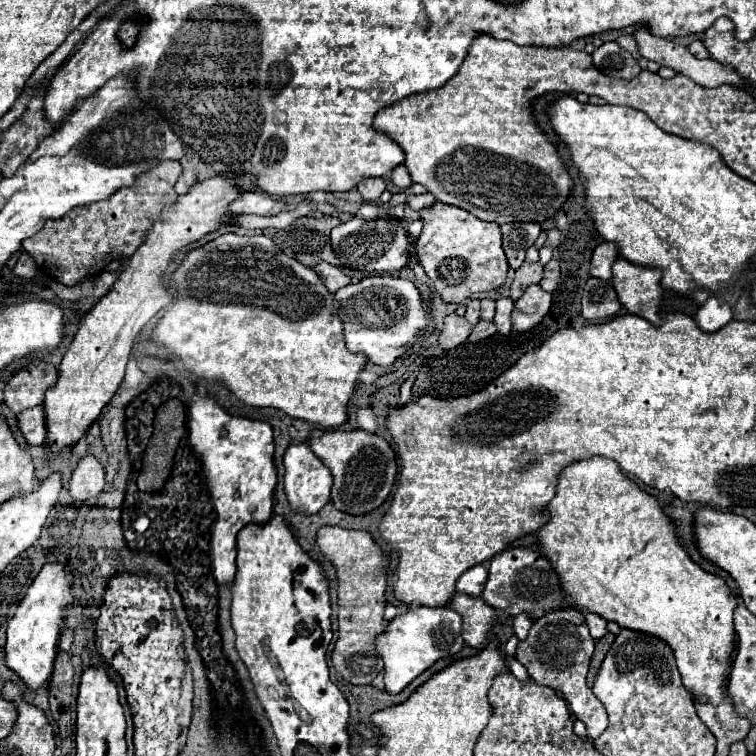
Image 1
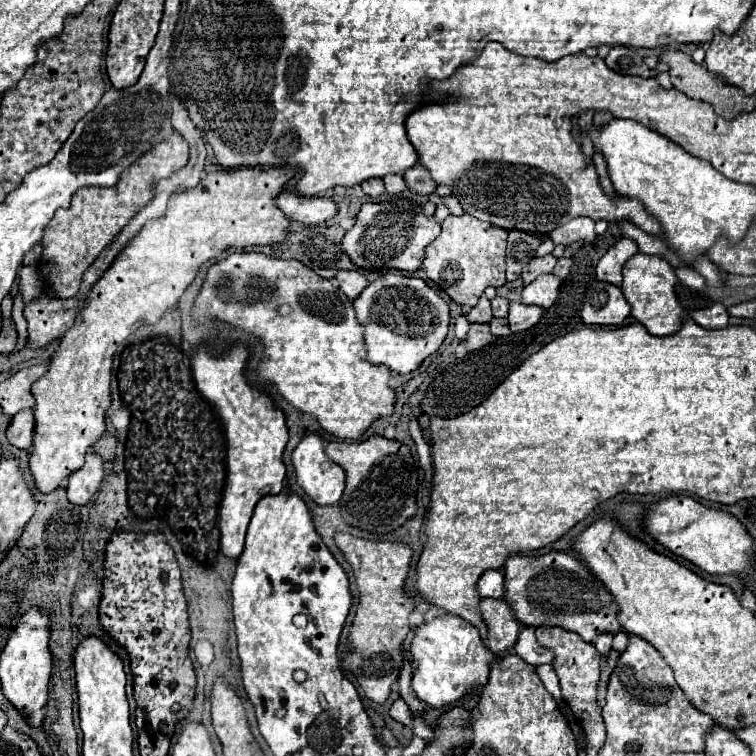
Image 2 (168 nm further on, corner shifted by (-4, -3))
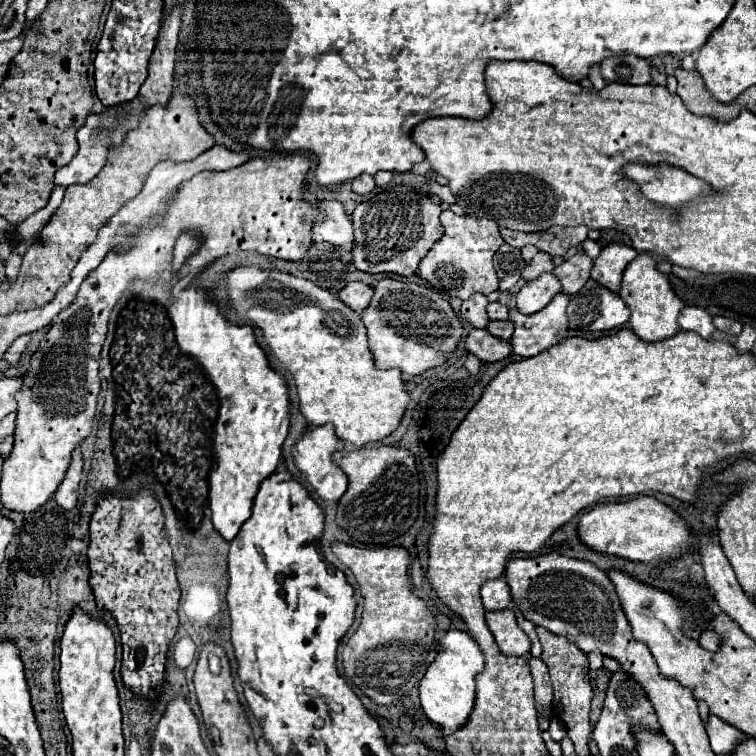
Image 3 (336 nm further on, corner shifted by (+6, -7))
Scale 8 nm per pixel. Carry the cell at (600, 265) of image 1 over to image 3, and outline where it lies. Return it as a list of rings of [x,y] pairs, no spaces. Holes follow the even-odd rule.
[[[609,244],[595,258],[591,278],[611,292],[619,292],[625,266],[637,256],[637,250],[625,244]]]

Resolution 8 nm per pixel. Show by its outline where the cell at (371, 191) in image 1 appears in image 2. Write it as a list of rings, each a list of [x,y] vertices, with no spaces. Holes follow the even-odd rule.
[[[369,178],[369,180],[365,180],[361,184],[361,188],[371,198],[377,198],[377,196],[381,196],[385,192],[385,186],[383,186],[383,180],[381,178]]]

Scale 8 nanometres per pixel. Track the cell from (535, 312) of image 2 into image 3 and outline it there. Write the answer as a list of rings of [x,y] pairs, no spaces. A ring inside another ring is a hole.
[[[557,294],[543,310],[525,316],[519,310],[509,310],[509,320],[515,326],[511,336],[513,354],[529,358],[535,356],[559,342],[567,336],[567,296]]]

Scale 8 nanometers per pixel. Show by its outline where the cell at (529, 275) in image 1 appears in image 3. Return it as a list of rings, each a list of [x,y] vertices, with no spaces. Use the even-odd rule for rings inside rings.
[[[537,252],[535,254],[535,258],[529,262],[529,264],[525,264],[525,268],[523,268],[523,272],[521,272],[521,278],[525,280],[525,282],[529,282],[529,280],[535,280],[539,274],[543,274],[543,272],[551,272],[555,266],[553,266],[553,262],[551,262],[551,256],[547,254],[547,252]]]

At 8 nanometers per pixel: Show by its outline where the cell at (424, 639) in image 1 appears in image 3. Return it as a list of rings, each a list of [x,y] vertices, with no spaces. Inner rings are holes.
[[[447,630],[437,648],[435,660],[429,664],[425,676],[419,682],[419,700],[423,714],[427,714],[429,722],[443,728],[443,734],[451,734],[461,728],[473,708],[475,698],[475,674],[483,670],[483,654],[479,644],[463,630]]]

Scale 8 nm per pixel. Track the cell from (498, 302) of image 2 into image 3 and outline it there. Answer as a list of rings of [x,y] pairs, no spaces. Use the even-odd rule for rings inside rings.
[[[491,302],[487,306],[487,314],[489,314],[489,320],[507,320],[507,306],[499,302]]]

